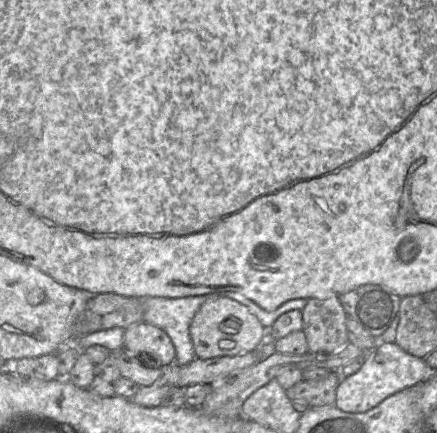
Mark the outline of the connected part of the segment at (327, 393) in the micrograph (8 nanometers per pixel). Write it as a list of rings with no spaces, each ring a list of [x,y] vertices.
[[[330,371],[320,380],[302,380],[288,388],[286,395],[292,400],[305,400],[310,408],[324,405],[334,405],[336,389],[341,380],[338,371]]]

